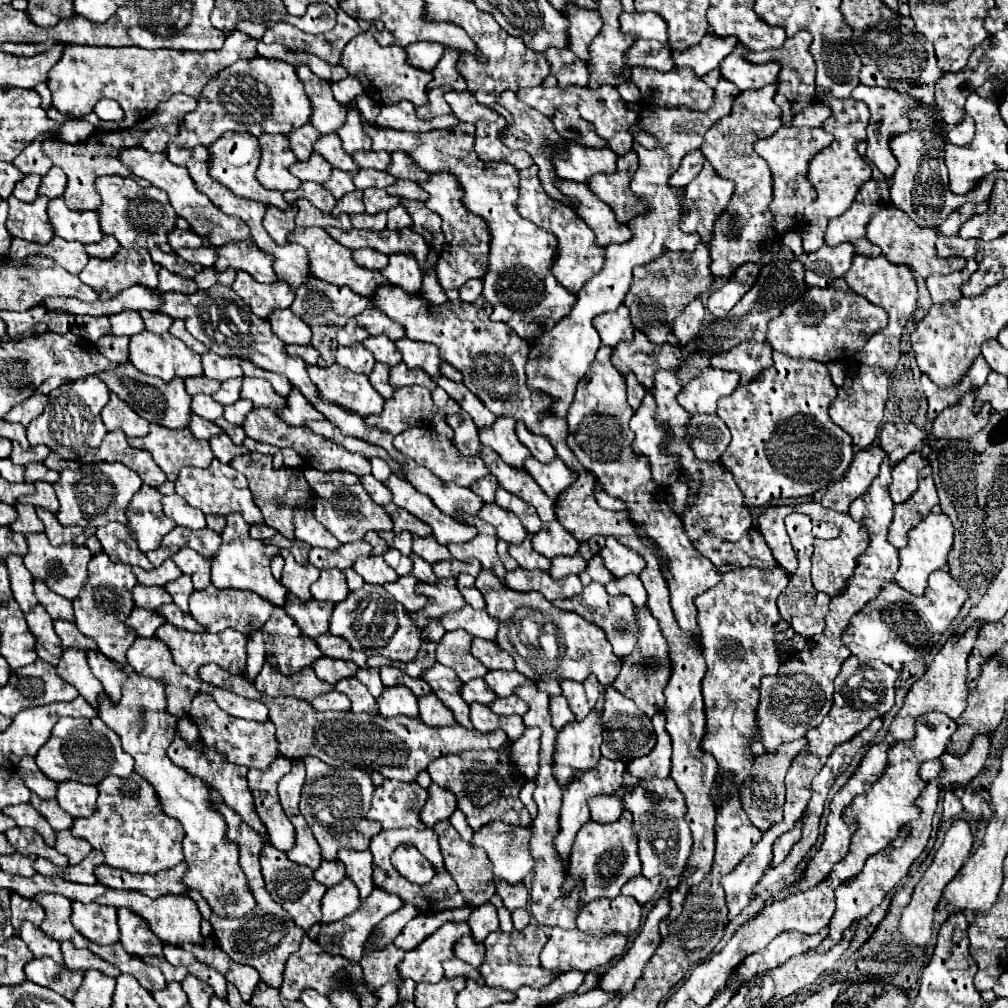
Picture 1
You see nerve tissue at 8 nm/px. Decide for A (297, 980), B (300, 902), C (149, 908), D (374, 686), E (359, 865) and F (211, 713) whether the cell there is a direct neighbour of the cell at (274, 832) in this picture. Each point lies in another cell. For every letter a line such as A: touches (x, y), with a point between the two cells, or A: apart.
A: apart
B: touches (276, 847)
C: apart
D: apart
E: apart
F: touches (266, 767)

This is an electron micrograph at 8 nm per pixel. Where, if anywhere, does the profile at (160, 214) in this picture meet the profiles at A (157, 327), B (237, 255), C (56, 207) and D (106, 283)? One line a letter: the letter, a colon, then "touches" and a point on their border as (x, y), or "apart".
A: apart
B: apart
C: touches (99, 222)
D: touches (134, 248)

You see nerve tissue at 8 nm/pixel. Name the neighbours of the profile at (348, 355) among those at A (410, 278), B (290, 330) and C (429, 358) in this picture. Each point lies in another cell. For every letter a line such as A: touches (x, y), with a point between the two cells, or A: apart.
A: apart
B: apart
C: apart

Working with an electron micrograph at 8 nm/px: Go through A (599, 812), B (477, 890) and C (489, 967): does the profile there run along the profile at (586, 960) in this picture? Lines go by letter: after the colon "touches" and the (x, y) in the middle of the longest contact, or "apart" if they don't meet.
A: apart
B: apart
C: touches (540, 963)

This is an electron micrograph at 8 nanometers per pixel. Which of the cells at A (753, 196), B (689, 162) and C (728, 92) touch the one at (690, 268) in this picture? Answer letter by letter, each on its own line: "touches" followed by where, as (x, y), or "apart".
A: touches (711, 262)
B: apart
C: touches (676, 251)

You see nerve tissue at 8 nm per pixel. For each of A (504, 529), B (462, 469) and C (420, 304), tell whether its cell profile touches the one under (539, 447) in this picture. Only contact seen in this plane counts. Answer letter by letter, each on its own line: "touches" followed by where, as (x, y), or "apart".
A: apart
B: apart
C: touches (538, 434)

